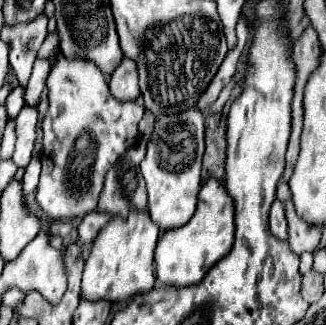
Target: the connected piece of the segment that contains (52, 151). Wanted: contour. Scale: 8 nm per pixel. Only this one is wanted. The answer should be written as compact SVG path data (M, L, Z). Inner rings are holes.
M60 55L52 65L52 71L48 75L48 91L50 91L48 93L50 107L46 117L42 119L44 153L36 201L44 209L44 213L52 219L84 217L98 205L106 171L138 141L138 121L144 115L144 107L140 107L134 101L122 103L114 99L112 93L108 91L106 77L94 63L88 63L84 59L66 59L64 55Z

